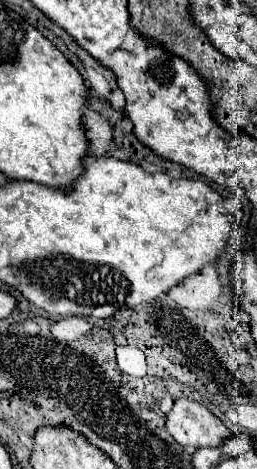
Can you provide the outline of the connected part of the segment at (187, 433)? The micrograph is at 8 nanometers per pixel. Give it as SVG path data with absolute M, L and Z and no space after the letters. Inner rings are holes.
M178 398L166 416L166 430L184 448L222 446L230 430L208 408L198 402Z

